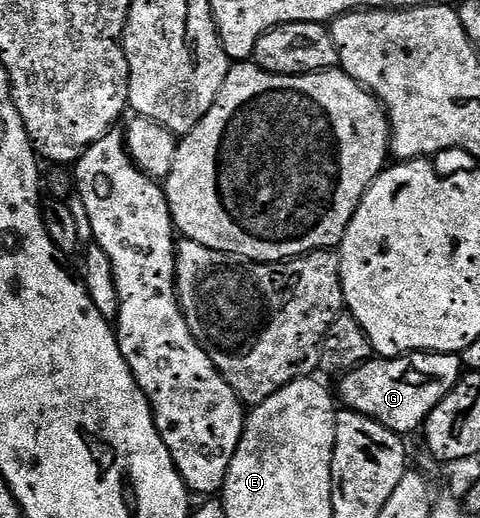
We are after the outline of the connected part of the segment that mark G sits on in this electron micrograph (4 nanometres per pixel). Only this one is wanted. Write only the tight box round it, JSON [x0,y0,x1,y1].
[337,351,461,437]

